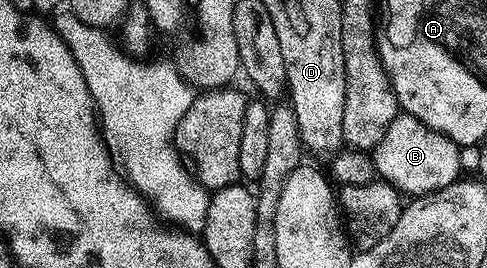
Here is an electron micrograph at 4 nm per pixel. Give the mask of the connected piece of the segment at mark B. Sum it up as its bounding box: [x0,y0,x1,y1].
[373,112,463,196]

